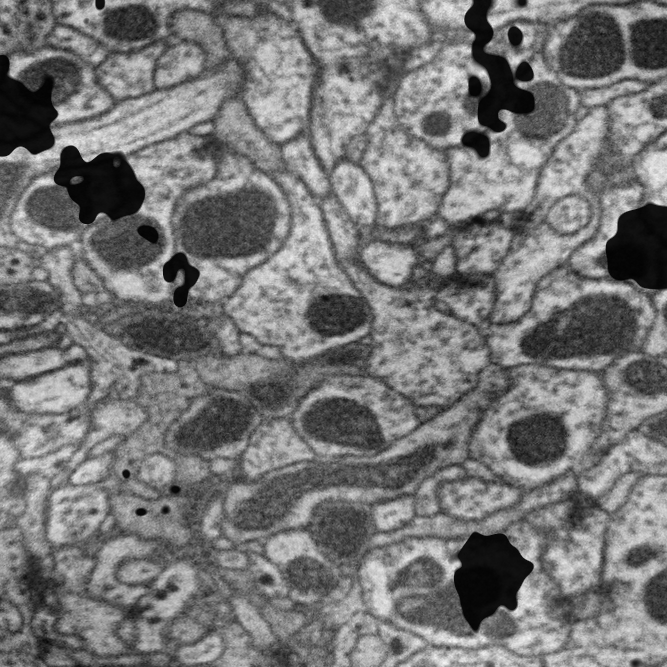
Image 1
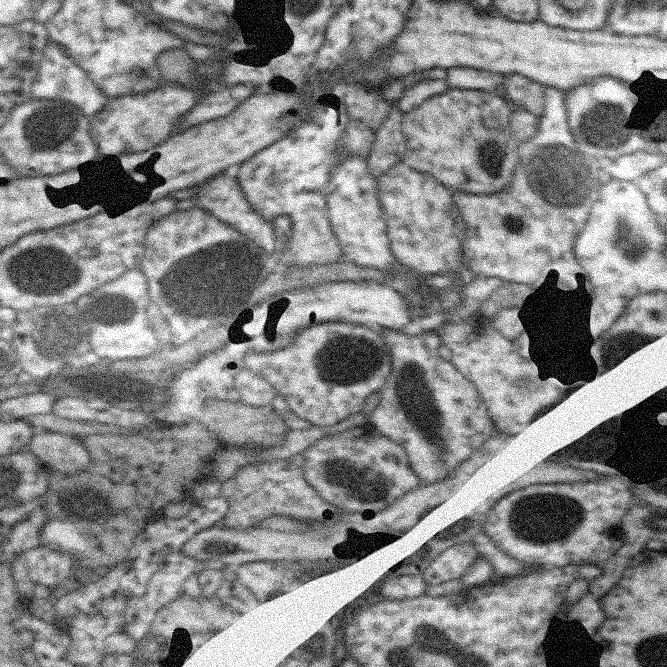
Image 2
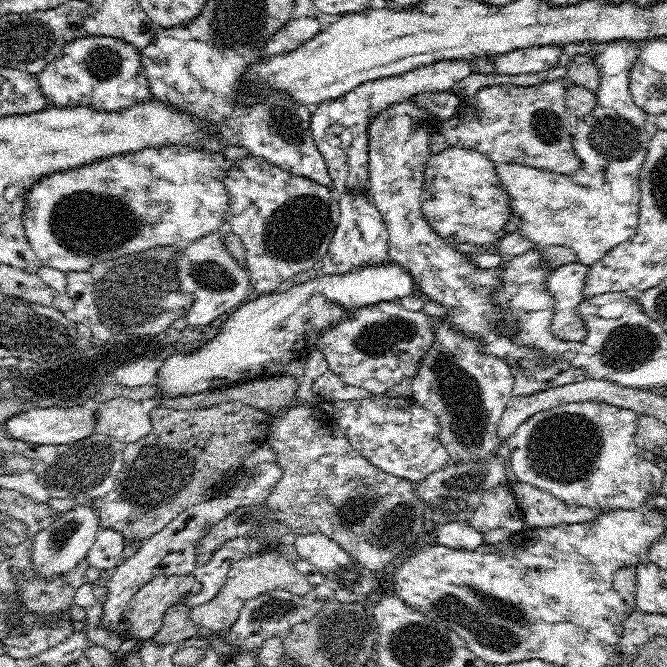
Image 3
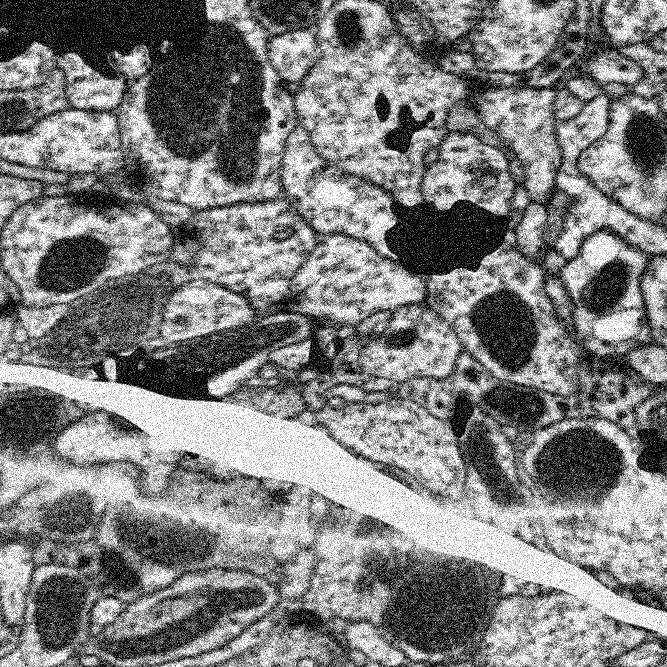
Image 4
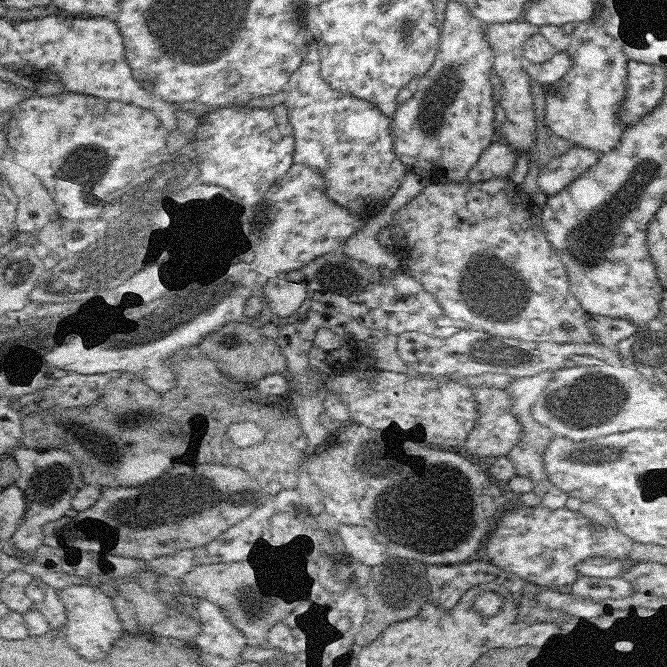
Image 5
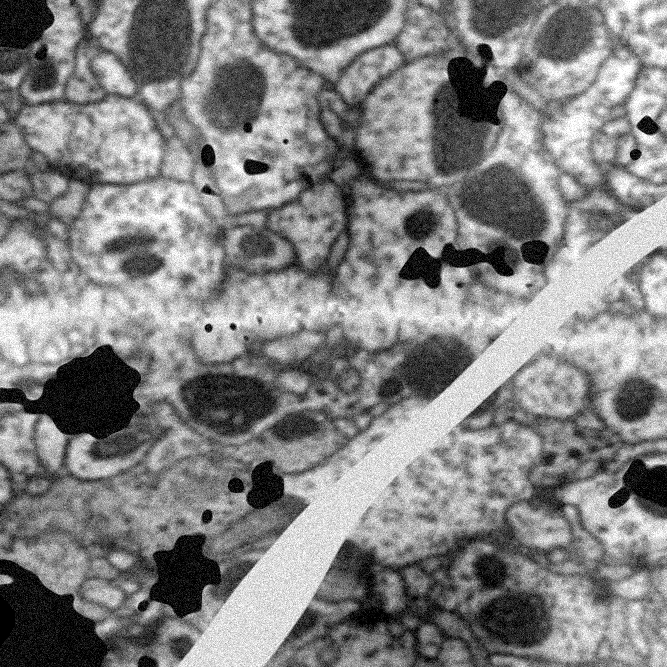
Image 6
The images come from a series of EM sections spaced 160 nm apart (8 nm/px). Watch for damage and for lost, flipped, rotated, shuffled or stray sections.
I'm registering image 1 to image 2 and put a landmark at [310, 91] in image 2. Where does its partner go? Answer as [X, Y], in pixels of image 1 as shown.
[310, 21]

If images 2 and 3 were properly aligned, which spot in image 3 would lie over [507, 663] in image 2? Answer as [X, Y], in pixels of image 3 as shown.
[563, 623]

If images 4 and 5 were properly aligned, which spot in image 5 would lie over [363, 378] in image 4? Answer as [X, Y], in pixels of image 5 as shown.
[348, 334]

